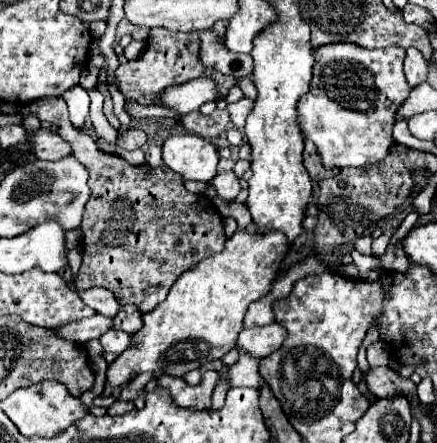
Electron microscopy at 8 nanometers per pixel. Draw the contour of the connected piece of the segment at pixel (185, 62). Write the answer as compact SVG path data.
M154 28L148 42L146 50L140 58L130 60L126 64L120 64L114 72L114 82L118 90L124 94L126 100L134 100L144 106L158 104L158 96L168 88L176 84L186 84L196 78L212 78L218 84L220 100L224 100L230 92L230 88L236 84L236 78L230 74L222 74L214 68L208 68L200 62L200 36L198 34L184 34L184 32L170 32L166 28Z

